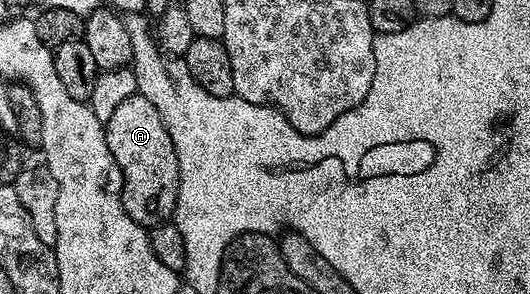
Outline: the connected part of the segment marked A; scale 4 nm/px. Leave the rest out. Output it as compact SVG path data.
M142 94L128 96L122 104L117 105L116 112L112 112L105 119L106 139L108 148L116 160L122 173L122 203L124 212L132 216L142 226L147 228L159 226L161 222L169 222L174 217L176 196L178 195L178 161L176 148L172 144L172 136L168 136L168 128L164 128L164 120L156 107Z

